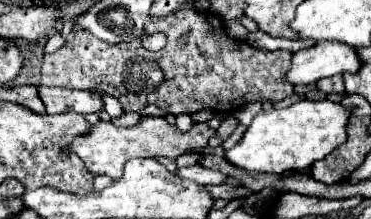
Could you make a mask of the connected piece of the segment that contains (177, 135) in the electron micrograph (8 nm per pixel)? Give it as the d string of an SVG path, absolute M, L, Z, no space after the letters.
M143 117L135 127L117 127L111 121L99 121L91 125L87 135L79 135L73 139L73 145L67 145L63 153L77 153L87 171L93 175L109 175L111 179L121 177L125 161L133 157L171 157L183 155L189 149L203 149L207 147L209 137L213 137L215 131L209 129L205 123L195 123L187 133L181 133L177 127L171 127L163 117Z

